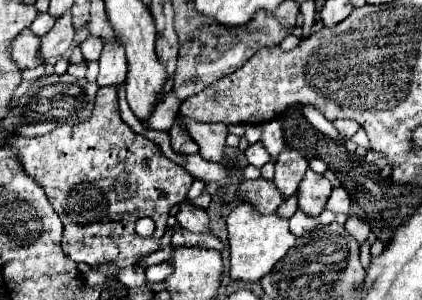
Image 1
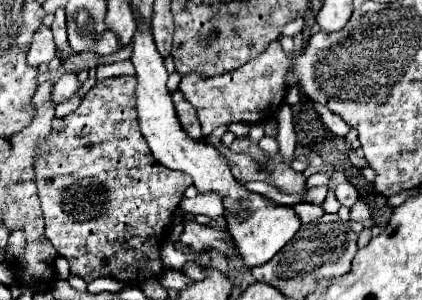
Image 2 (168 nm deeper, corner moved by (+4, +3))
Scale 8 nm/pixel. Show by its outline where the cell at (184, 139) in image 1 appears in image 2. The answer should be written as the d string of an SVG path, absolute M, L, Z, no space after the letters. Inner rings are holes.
M176 89L176 93L172 93L172 99L174 99L174 107L176 107L176 113L178 113L178 119L184 127L184 131L194 137L194 139L200 139L202 133L200 133L200 121L196 117L196 111L192 109L192 105L184 99L184 95L180 93L180 89Z

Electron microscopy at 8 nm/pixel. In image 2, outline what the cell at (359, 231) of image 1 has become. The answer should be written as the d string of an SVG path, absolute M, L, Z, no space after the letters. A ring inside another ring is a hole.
M356 201L354 203L354 207L350 209L350 221L362 221L362 223L366 223L370 219L370 209L368 209L368 205L364 203L364 201Z

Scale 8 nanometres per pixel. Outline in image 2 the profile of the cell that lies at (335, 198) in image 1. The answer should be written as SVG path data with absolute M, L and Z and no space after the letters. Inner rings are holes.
M344 181L344 183L336 185L336 199L340 201L340 205L352 207L358 199L358 189L350 181Z

